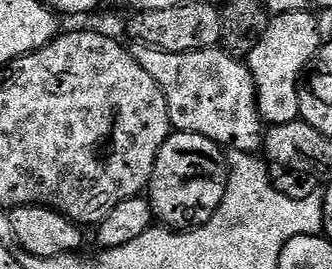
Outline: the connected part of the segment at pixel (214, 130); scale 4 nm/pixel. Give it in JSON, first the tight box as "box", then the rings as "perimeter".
{"box":[132,44,264,154],"perimeter":[[[135,44],[132,52],[136,63],[140,63],[140,67],[144,67],[144,71],[156,79],[160,91],[164,91],[170,124],[177,132],[204,135],[233,151],[257,154],[263,148],[264,122],[262,112],[258,109],[258,88],[254,85],[254,76],[250,74],[249,64],[245,60],[230,56],[221,47],[191,53],[165,53],[150,45]]]}

